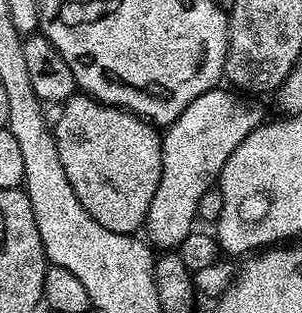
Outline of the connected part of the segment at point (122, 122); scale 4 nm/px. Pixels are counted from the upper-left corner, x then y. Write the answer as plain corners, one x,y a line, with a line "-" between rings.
88,95
68,97
60,106
57,121
52,126
53,136
57,138
59,159
71,187
83,203
83,207
96,221
103,223
107,231
136,234
146,224
148,205
155,195
161,173
162,134
144,117
119,109
116,105
104,105

